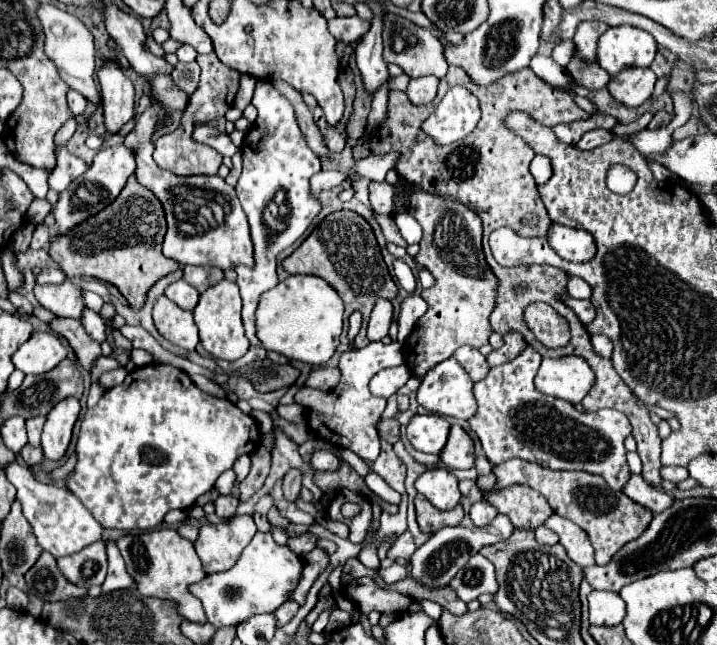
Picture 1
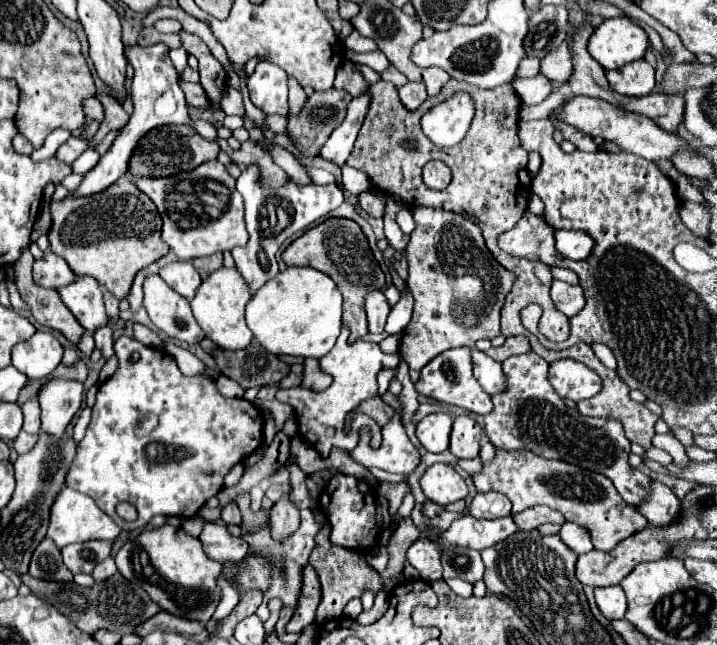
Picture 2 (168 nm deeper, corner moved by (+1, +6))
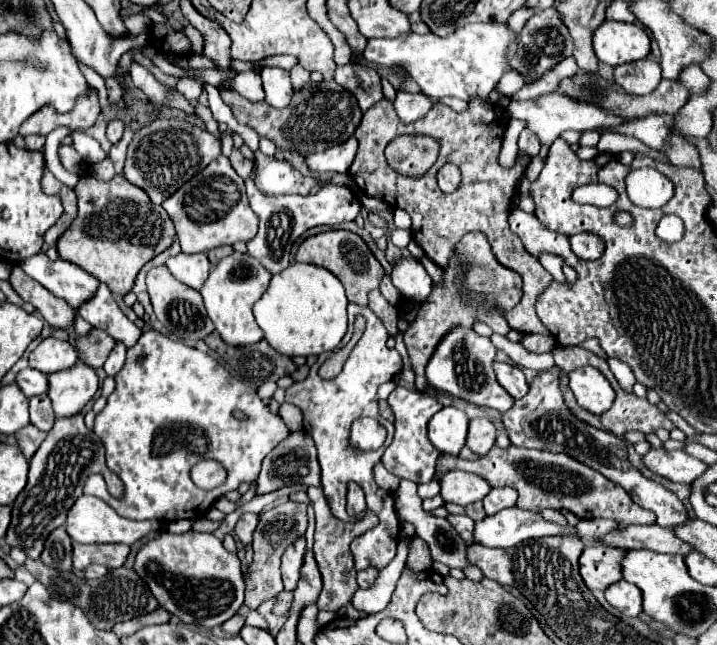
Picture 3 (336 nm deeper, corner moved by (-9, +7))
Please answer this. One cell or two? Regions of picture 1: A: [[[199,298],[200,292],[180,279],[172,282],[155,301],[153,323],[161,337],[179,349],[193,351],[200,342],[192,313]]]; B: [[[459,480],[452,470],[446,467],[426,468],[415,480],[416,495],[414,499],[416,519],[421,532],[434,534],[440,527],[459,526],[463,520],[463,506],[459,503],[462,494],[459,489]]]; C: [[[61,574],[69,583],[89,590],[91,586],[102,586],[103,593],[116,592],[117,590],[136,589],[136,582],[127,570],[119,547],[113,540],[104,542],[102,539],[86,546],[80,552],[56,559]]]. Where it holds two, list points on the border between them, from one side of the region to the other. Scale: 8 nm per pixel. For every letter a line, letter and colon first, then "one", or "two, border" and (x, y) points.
A: two, border (163, 295), (180, 307), (191, 311)
B: two, border (416, 493), (419, 492), (438, 509), (450, 509), (458, 503)
C: two, border (104, 542), (107, 568), (102, 585)

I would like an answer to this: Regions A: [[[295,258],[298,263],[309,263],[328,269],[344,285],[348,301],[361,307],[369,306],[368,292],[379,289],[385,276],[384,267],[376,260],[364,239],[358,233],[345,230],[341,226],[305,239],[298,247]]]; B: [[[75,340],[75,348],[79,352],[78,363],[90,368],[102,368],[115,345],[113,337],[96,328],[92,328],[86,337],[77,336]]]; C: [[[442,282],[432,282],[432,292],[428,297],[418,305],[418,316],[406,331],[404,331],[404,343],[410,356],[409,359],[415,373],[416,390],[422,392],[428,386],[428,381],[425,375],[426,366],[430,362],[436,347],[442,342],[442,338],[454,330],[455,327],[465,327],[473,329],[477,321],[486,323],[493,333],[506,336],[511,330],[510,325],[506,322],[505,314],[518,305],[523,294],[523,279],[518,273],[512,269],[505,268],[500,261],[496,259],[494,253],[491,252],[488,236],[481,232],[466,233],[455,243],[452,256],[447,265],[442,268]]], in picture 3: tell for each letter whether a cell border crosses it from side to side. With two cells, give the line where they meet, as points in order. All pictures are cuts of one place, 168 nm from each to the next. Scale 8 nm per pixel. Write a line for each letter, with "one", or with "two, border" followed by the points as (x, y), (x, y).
A: one
B: one
C: one

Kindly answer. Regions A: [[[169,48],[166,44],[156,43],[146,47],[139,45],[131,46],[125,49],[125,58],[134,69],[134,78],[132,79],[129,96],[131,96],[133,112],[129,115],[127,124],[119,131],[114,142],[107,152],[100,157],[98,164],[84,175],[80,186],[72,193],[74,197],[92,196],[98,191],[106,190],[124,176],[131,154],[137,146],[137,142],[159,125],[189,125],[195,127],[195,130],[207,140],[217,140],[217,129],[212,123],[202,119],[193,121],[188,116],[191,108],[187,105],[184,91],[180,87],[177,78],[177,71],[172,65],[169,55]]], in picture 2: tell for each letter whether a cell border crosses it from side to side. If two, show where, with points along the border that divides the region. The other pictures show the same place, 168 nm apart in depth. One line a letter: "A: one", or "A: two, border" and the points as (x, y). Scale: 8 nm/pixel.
A: one

